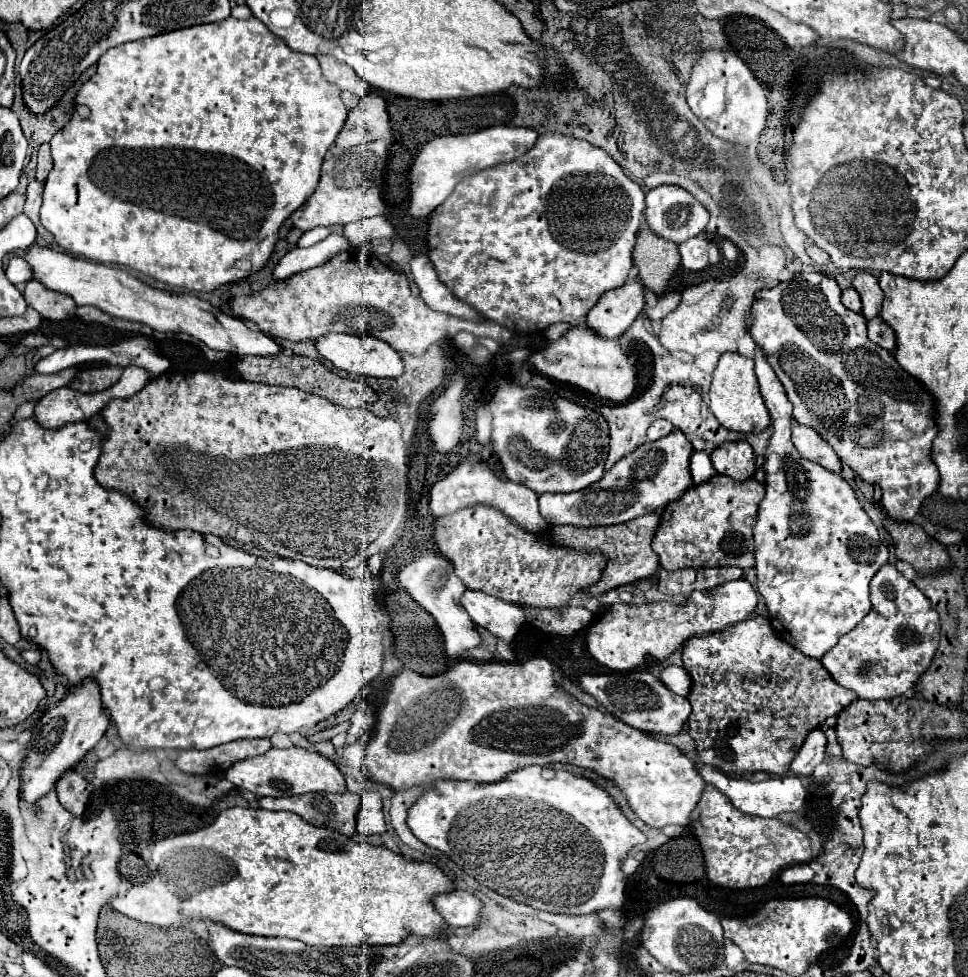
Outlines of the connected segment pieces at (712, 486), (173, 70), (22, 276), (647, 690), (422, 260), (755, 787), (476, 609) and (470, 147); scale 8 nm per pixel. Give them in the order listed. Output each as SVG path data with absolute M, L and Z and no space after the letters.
M714 475L706 483L692 485L678 501L668 505L660 517L660 527L652 539L652 549L666 571L682 567L754 567L752 527L756 511L764 499L764 485L754 477L732 481L726 475Z
M228 17L220 23L178 29L112 47L100 57L98 69L90 77L90 81L86 81L78 91L76 103L90 107L90 117L84 119L80 115L74 115L70 123L50 141L54 169L44 183L44 201L40 207L42 225L54 235L56 243L70 253L84 255L86 259L98 263L122 265L154 277L156 281L162 281L166 285L202 293L210 293L214 289L220 289L222 285L242 281L250 273L258 273L268 265L270 255L280 241L278 231L282 223L296 209L306 205L310 195L316 191L320 183L320 167L324 155L334 143L348 115L348 109L340 99L340 89L336 85L330 85L322 77L318 59L308 53L292 51L284 43L284 39L268 31L268 27L262 25L256 17L250 17L246 21Z
M12 257L8 267L6 267L6 277L14 283L14 285L20 285L20 283L26 283L32 279L32 273L30 273L30 267L20 261L20 257Z
M622 671L608 675L582 675L578 685L590 693L608 713L626 725L660 735L676 735L690 715L690 701L672 693L656 675L650 671Z
M422 253L414 255L410 259L410 269L412 269L414 283L420 289L420 297L430 309L442 311L442 313L448 313L454 317L462 317L462 319L474 321L474 323L480 323L484 319L476 309L472 309L470 305L466 305L464 301L460 301L452 295L452 291L440 281L428 255L422 255Z
M694 765L694 767L706 783L710 783L710 785L718 787L722 793L726 793L726 797L732 801L732 805L738 807L742 813L756 815L756 817L778 817L784 811L802 811L804 809L806 789L802 787L802 781L798 777L776 777L776 779L758 783L758 781L742 779L742 777L730 777L712 765Z
M468 589L462 595L462 605L478 627L488 629L506 643L512 643L516 639L522 623L526 621L522 609L516 603L486 595L482 591Z
M492 125L470 135L452 135L452 137L434 137L428 141L410 167L410 215L424 217L430 215L444 199L454 191L454 187L470 173L482 171L486 167L508 163L524 153L528 153L538 139L538 133L526 127L510 125Z

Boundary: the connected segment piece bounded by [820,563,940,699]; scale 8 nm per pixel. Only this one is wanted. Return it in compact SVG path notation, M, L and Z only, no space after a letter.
M886 563L874 575L870 585L870 597L872 597L872 611L850 633L846 633L846 637L842 637L834 645L834 649L830 649L820 661L838 685L854 691L858 699L894 699L910 691L916 679L928 669L938 649L940 621L930 599L890 563Z

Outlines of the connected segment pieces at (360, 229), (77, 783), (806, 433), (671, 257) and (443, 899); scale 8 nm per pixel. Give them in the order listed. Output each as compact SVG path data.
M374 217L346 225L344 235L350 237L352 245L366 247L366 243L370 243L372 239L392 239L396 233L390 221L386 221L384 217Z
M74 769L66 771L58 781L56 781L56 793L60 803L74 815L82 815L86 801L92 793L92 785Z
M792 421L792 443L802 457L816 461L830 471L836 471L836 473L840 471L838 455L822 439L822 435L818 431L814 431L810 425L800 425L800 423Z
M644 229L638 233L634 247L634 265L640 271L642 285L656 295L664 295L680 269L680 253L674 243L662 241L650 229Z
M470 891L436 895L434 907L452 927L472 927L482 917L482 901Z

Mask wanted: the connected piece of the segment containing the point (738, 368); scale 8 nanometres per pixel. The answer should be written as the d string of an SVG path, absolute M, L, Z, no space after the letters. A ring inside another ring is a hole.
M724 353L720 357L720 361L712 373L710 409L726 429L758 433L770 425L770 415L768 415L768 409L766 409L762 395L760 395L752 357L746 357L740 353Z

